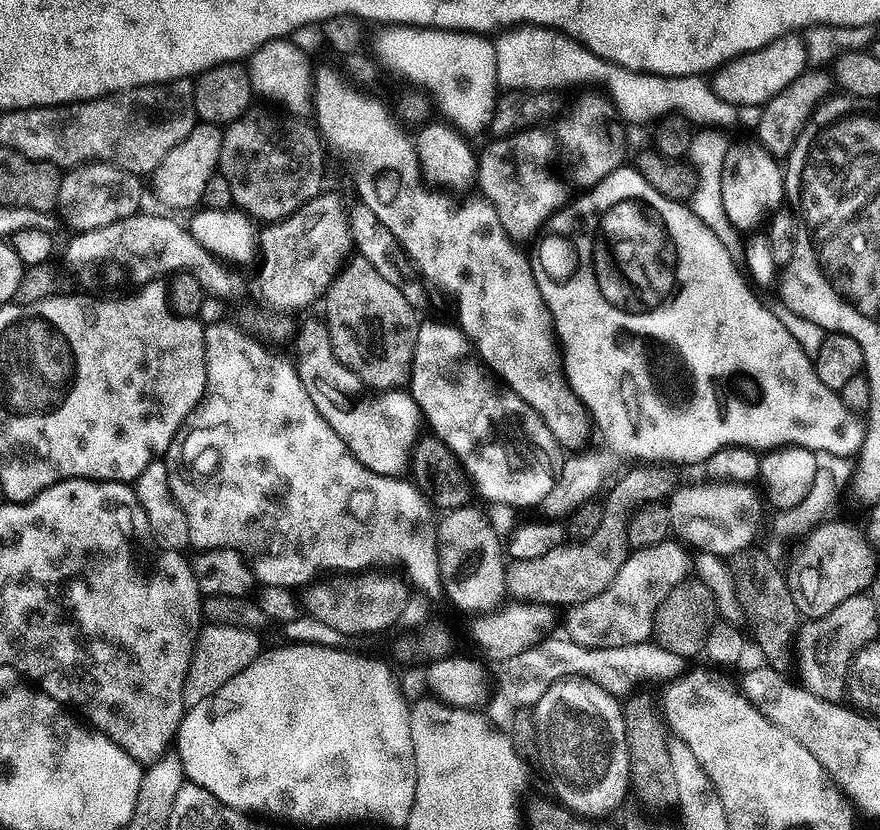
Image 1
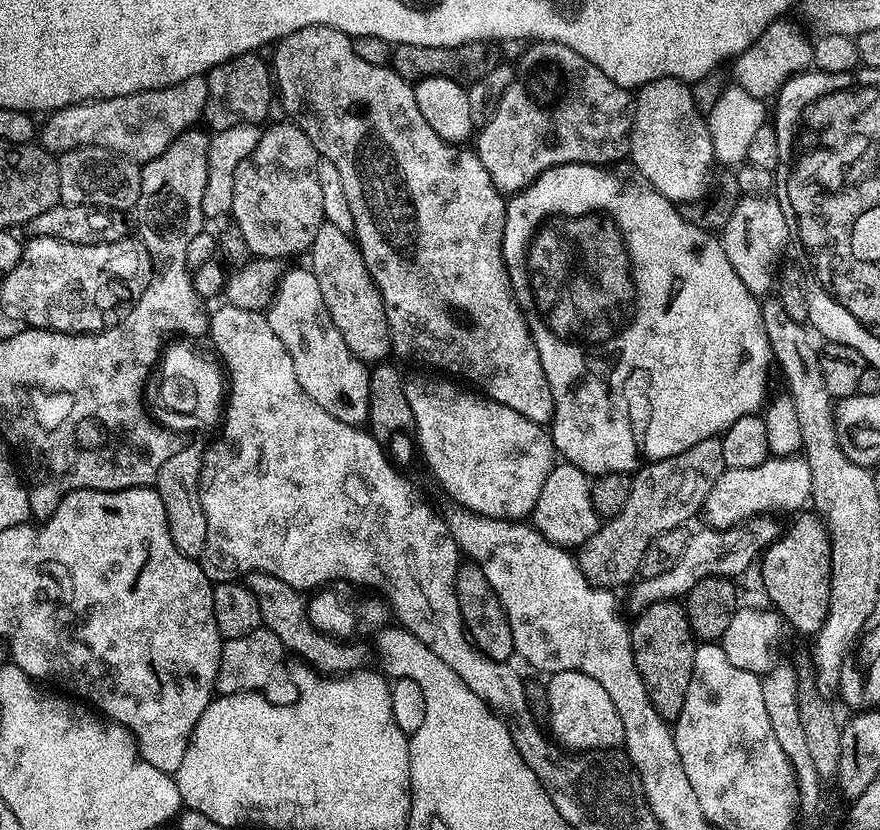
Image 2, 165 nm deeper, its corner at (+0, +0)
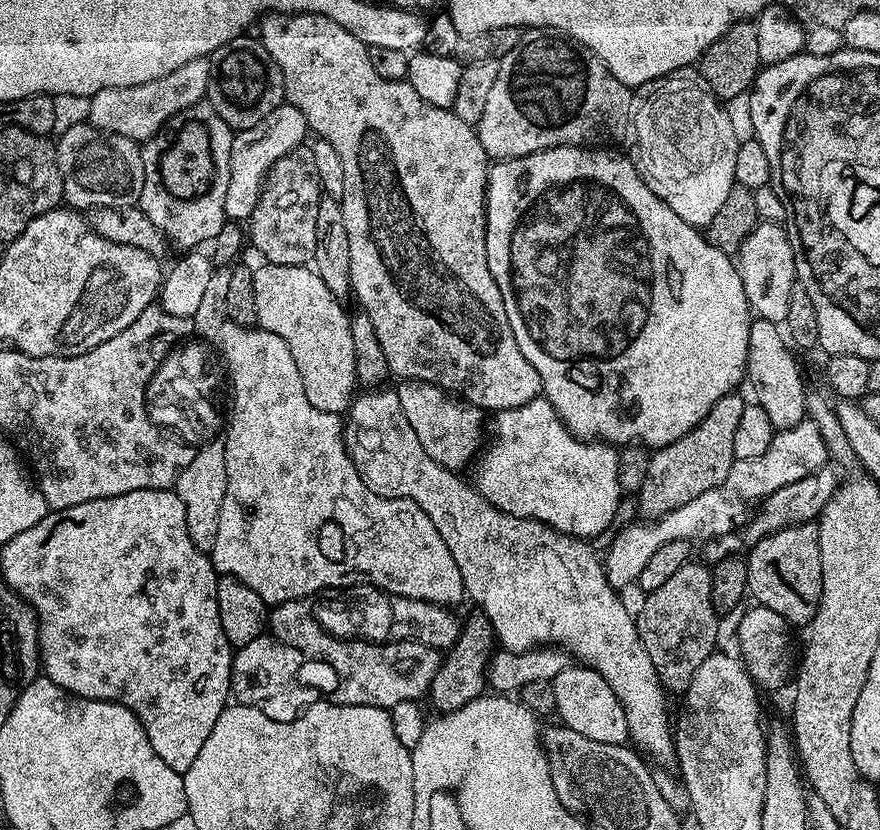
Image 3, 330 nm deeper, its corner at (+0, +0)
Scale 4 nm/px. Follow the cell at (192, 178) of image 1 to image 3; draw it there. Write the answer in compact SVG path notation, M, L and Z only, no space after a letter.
M287 102L279 104L258 126L239 129L232 137L230 150L230 183L226 189L224 215L232 222L248 222L259 205L264 183L269 172L288 154L305 143L304 135L309 135L308 119L294 105Z

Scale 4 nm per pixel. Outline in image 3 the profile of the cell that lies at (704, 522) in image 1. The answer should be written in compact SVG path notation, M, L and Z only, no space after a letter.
M805 418L796 426L777 431L766 454L761 454L758 458L735 460L730 466L726 488L733 497L741 501L759 502L774 494L774 490L782 490L782 486L790 486L790 482L798 482L798 478L806 478L811 472L825 467L829 460L826 442L822 442L822 434L818 434L818 426L814 426L812 420Z

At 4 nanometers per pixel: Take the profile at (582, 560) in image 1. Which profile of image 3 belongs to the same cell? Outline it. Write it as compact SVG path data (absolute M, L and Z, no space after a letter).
M740 394L718 398L710 414L706 414L706 418L702 418L694 430L682 434L678 442L670 442L652 452L646 482L642 482L642 490L638 493L641 517L655 518L670 510L678 510L678 506L686 506L686 502L698 498L698 494L727 485L730 466L736 460L734 429L742 419L745 403L745 397L740 397Z

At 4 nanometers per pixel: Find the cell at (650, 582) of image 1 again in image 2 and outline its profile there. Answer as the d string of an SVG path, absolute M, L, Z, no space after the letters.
M775 515L756 516L755 519L736 525L735 528L713 528L703 526L693 531L688 538L686 550L682 550L682 558L674 562L666 574L658 574L658 578L637 579L631 585L632 593L628 596L628 604L635 610L649 608L654 602L676 600L688 595L688 591L702 578L711 576L727 576L740 578L748 566L757 561L763 551L773 544L781 534L782 524Z

